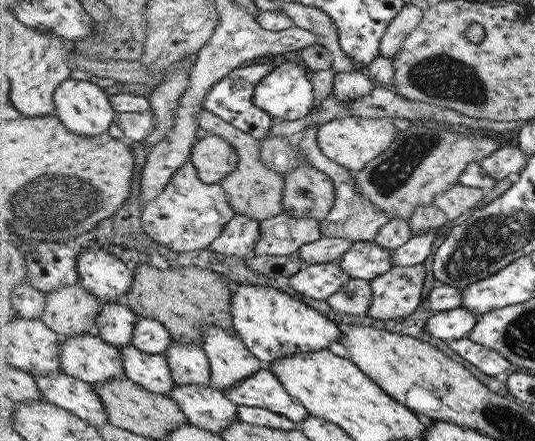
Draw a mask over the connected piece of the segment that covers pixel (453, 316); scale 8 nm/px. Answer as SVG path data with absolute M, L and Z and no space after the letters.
M460 306L435 313L425 324L425 333L446 342L466 337L477 326L477 317Z

